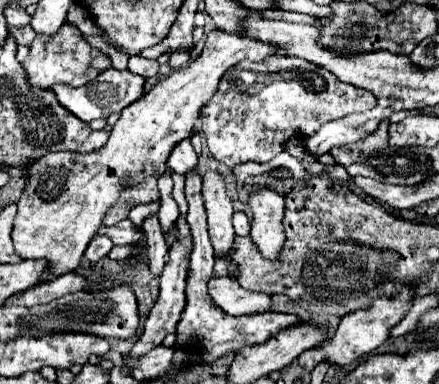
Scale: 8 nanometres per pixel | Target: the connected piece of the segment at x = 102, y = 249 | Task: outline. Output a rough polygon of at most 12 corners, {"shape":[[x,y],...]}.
{"shape":[[96,235],[84,257],[94,267],[112,249],[112,239]]}

